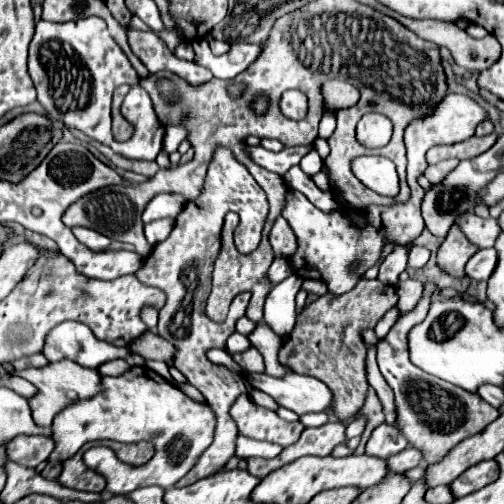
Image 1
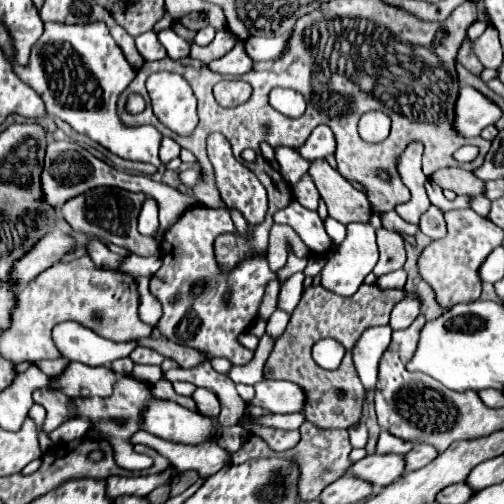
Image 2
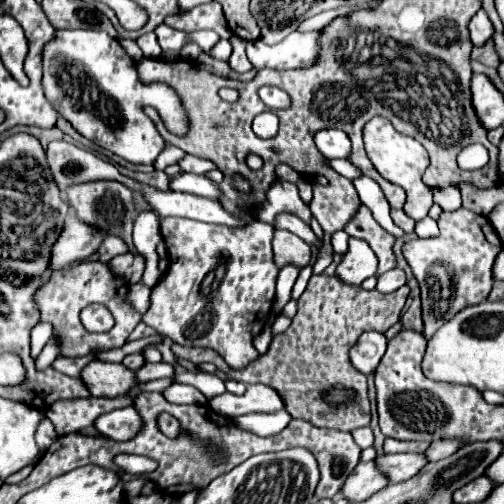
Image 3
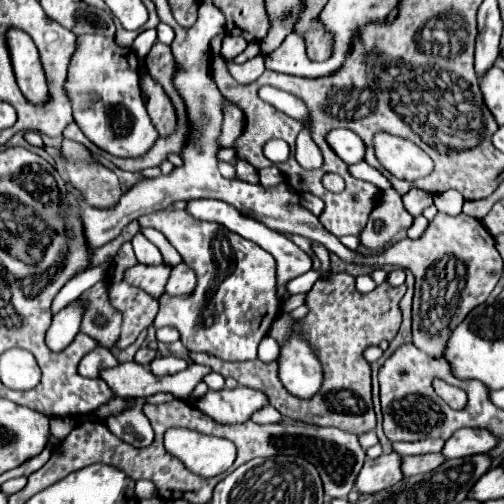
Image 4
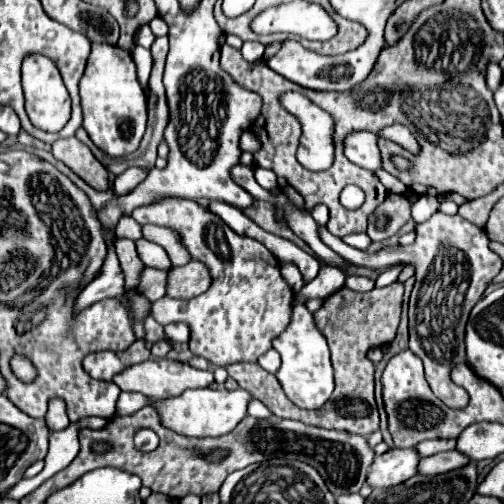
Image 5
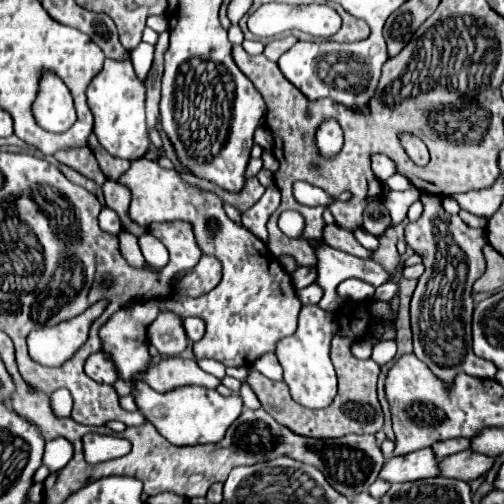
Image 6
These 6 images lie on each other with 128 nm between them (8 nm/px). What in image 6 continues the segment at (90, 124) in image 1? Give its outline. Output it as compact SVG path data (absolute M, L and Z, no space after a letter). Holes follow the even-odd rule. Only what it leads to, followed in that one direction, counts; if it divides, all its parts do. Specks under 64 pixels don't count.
M106 58L104 70L96 76L96 80L92 80L86 96L92 108L92 114L96 116L94 134L98 136L98 142L112 156L126 158L126 160L142 158L150 146L150 138L146 130L146 88L136 76L132 64Z

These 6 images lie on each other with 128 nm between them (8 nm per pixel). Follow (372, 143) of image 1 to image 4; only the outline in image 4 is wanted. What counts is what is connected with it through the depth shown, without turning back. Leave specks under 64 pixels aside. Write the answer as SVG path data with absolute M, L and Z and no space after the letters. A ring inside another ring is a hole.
M376 134L374 138L376 156L382 166L396 178L416 180L428 176L434 168L434 163L428 154L424 154L410 140L400 140L398 136ZM410 190L408 194L402 196L402 200L404 200L406 210L408 210L412 216L420 216L422 210L432 204L432 196L430 196L428 192L422 192L422 190Z

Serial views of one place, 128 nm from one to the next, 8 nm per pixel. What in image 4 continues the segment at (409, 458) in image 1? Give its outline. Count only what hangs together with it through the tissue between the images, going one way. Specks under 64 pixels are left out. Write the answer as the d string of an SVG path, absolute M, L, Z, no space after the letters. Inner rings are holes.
M460 428L450 440L446 440L442 454L446 458L462 458L474 454L488 454L498 446L498 438L484 428Z

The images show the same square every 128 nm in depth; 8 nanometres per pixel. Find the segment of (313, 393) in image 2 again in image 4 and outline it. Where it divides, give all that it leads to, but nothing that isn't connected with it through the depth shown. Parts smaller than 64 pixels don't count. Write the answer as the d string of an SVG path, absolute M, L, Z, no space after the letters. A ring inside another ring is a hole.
M332 274L328 280L318 280L314 284L314 288L308 292L306 296L306 306L310 308L308 316L304 320L300 320L300 326L304 330L304 336L308 338L308 342L316 348L320 362L324 366L324 388L314 396L314 400L296 400L296 396L288 396L288 392L284 392L284 386L280 384L278 376L276 376L276 368L278 362L272 364L264 364L260 360L250 360L250 362L224 362L216 356L208 356L208 354L190 354L192 362L196 364L204 364L210 366L214 372L222 374L224 378L232 376L234 380L238 380L240 386L246 388L254 388L260 390L268 396L268 402L284 416L284 418L292 418L292 420L300 420L300 422L308 422L314 426L336 426L340 430L348 430L352 434L364 434L376 428L376 414L372 408L372 370L370 364L364 360L364 350L370 346L378 346L382 340L392 340L400 328L402 322L402 312L400 312L400 298L404 296L406 286L390 286L388 282L376 286L370 294L360 294L354 286L354 276L350 274Z

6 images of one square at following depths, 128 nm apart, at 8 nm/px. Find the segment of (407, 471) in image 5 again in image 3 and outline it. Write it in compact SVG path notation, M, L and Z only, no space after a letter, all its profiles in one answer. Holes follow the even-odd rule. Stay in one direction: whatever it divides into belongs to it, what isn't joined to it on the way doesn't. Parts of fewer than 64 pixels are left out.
M360 462L356 466L356 470L352 472L352 476L348 476L342 494L350 500L350 502L360 502L370 498L374 492L382 490L384 486L388 486L388 476L384 472L378 470L376 462Z

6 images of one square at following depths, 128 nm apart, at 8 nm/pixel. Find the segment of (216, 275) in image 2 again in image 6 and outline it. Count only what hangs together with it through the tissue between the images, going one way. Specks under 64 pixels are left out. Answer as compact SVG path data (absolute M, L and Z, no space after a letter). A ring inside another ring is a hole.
M148 158L132 162L118 182L126 184L130 190L132 200L128 216L132 222L146 228L152 222L188 220L194 226L202 252L216 254L222 260L224 276L208 294L200 298L170 296L158 302L160 310L172 310L182 318L198 316L206 322L204 338L194 344L196 358L212 358L224 366L250 366L262 354L274 352L278 340L296 332L300 300L292 286L292 278L268 252L262 240L224 216L224 202L216 194L184 182L176 170L166 170Z

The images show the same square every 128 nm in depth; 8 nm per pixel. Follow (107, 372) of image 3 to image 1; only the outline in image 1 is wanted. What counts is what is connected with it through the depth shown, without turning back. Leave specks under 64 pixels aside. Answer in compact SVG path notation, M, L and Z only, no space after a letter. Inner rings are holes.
M60 360L60 362L50 364L48 368L22 370L22 372L16 372L16 376L38 386L38 396L30 398L30 408L32 408L32 418L36 418L36 424L40 428L50 428L56 412L60 412L60 408L64 408L64 404L66 404L64 400L70 390L74 390L78 396L80 394L96 396L98 392L102 392L102 374L96 368L84 368L72 360Z

